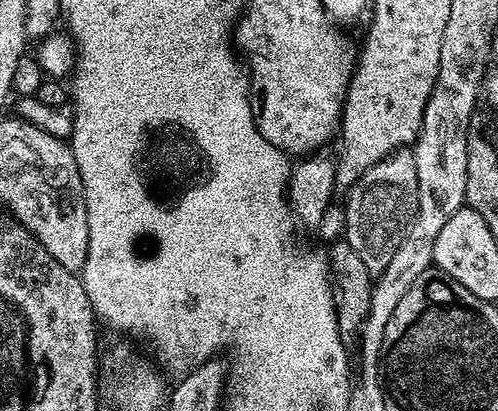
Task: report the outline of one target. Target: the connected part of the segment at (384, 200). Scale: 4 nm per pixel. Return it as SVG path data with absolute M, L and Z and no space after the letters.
M398 149L380 160L347 190L345 197L343 240L358 251L362 263L366 263L373 275L379 275L393 258L406 226L419 207L419 180L413 150Z

